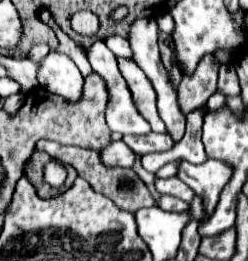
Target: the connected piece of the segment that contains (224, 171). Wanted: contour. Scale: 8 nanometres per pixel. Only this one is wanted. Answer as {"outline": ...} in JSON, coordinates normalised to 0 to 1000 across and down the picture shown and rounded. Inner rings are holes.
{"outline":[[[831,613],[823,628],[798,628],[798,636],[766,621],[734,621],[718,651],[718,682],[790,736],[790,751],[815,766],[815,789],[823,789],[823,820],[806,851],[831,851],[871,805],[879,751],[903,705],[919,697],[919,674],[935,674],[935,651],[927,636],[903,636],[903,621]]]}

